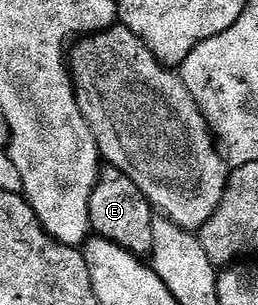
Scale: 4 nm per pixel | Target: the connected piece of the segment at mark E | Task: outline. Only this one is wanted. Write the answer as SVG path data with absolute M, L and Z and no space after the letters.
M102 167L89 203L89 226L100 239L115 242L133 256L148 257L153 250L155 209L149 199L123 174L123 170Z

